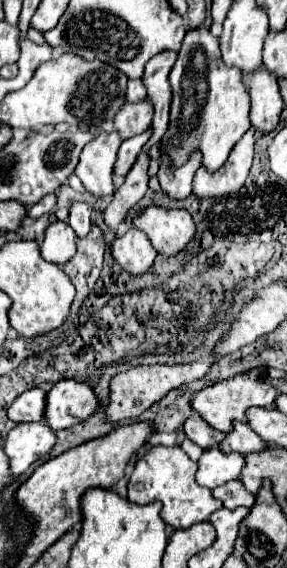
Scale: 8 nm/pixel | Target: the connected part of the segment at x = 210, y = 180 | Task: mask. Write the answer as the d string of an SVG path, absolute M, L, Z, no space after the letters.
M251 126L243 138L235 144L231 150L227 162L215 170L209 172L205 166L201 166L195 172L193 180L193 194L197 198L209 198L209 196L227 196L237 192L249 174L251 162L253 162L253 144L255 144L255 128Z

